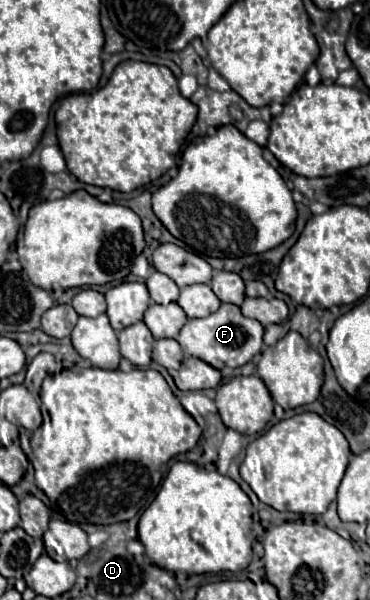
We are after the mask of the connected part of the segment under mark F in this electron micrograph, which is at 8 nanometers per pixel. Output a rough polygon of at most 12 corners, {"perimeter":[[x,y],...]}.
{"perimeter":[[223,303],[177,341],[215,369],[249,363],[263,325]]}

